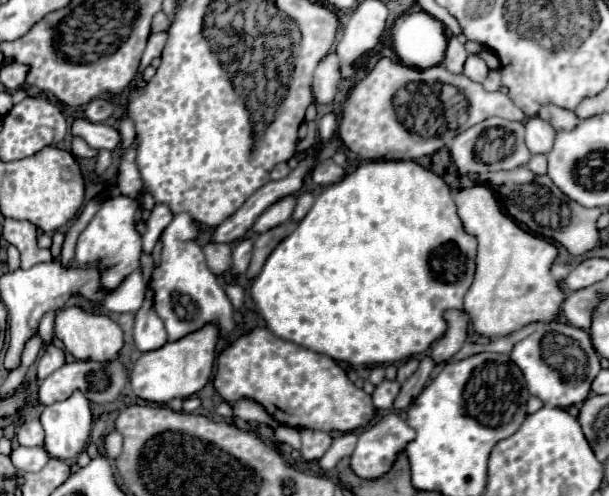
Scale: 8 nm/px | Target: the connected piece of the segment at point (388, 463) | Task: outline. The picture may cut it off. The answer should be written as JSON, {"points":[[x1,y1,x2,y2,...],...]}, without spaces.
{"points":[[389,413,389,415,381,417,375,425,361,431,359,441,355,445,355,451,351,455,351,469,363,479,375,479,375,477,385,475,393,467,397,455,401,451,405,451,407,443,413,441,413,437,415,437,413,429,397,413]]}

